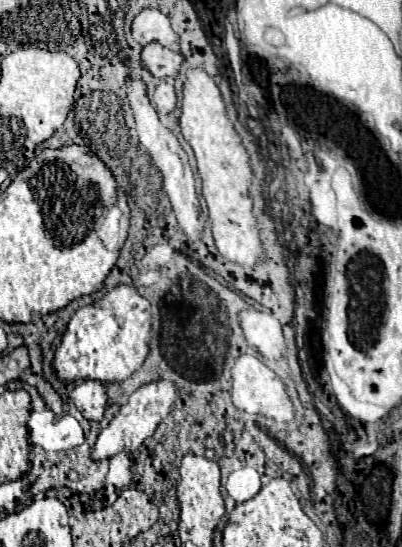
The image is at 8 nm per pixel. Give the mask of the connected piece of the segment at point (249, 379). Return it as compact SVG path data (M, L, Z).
M255 356L237 358L237 362L233 364L233 370L231 370L231 376L233 376L231 396L233 396L233 404L239 410L259 414L265 418L273 418L277 422L293 422L293 404L287 396L287 388L283 384L283 380L271 368L267 368L259 358L255 358Z

